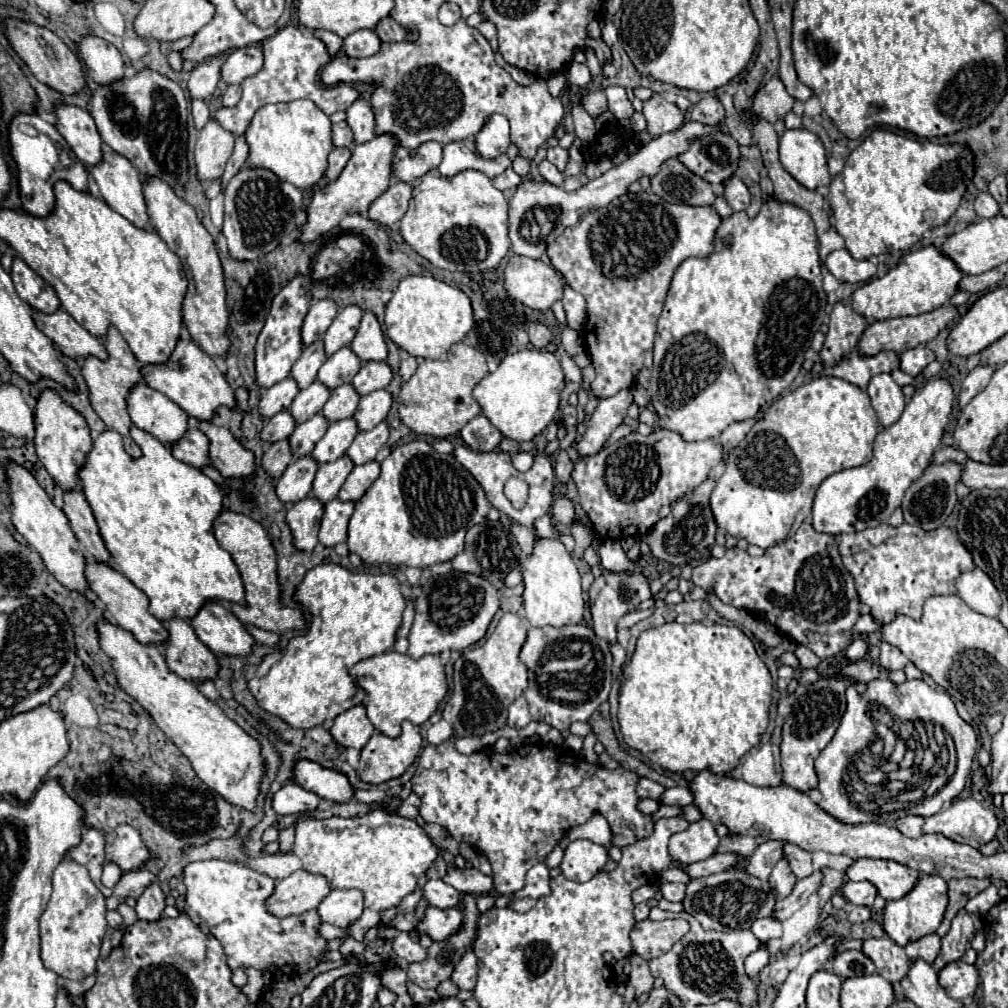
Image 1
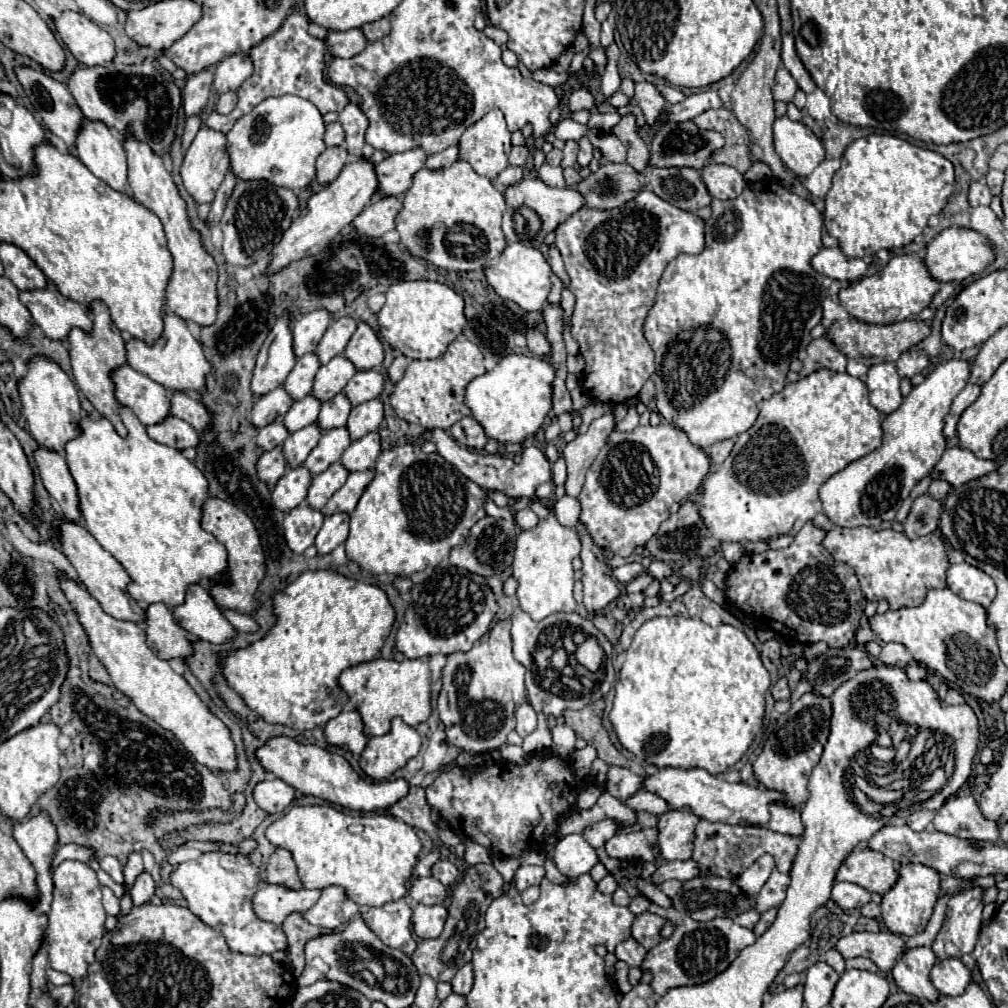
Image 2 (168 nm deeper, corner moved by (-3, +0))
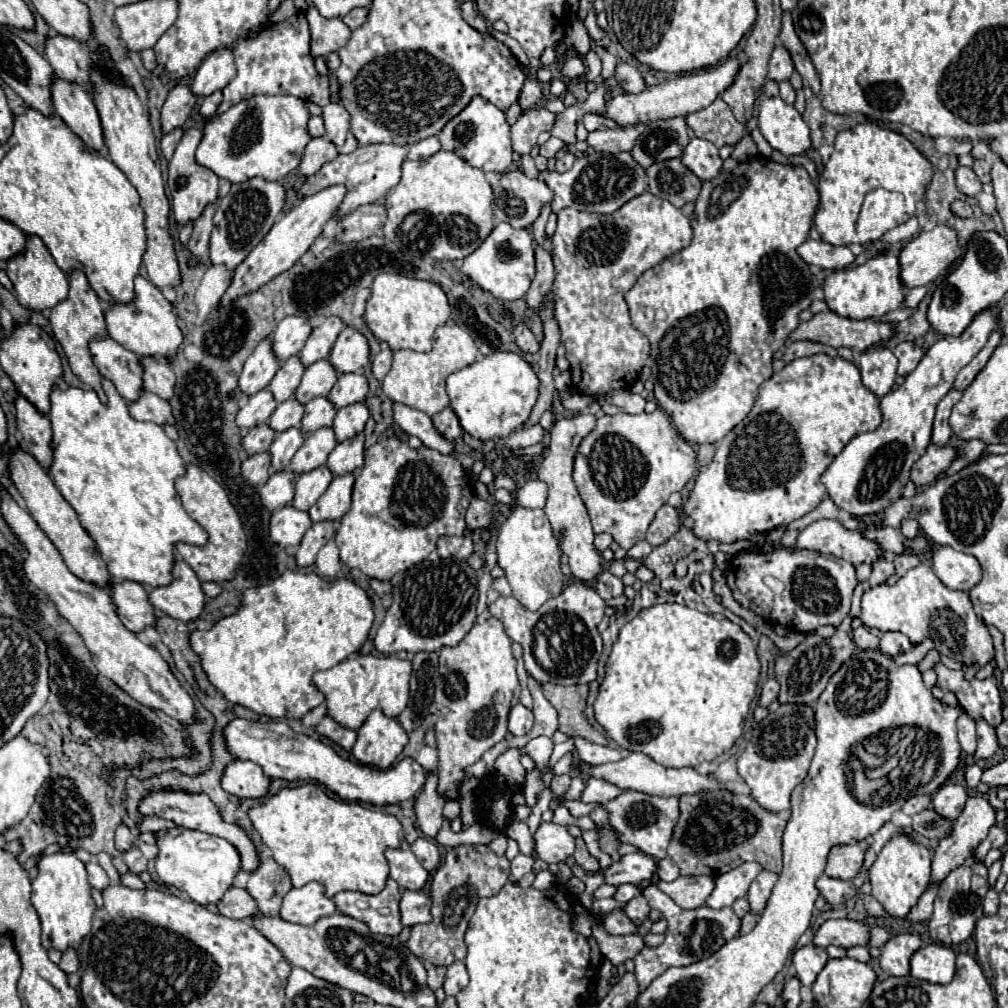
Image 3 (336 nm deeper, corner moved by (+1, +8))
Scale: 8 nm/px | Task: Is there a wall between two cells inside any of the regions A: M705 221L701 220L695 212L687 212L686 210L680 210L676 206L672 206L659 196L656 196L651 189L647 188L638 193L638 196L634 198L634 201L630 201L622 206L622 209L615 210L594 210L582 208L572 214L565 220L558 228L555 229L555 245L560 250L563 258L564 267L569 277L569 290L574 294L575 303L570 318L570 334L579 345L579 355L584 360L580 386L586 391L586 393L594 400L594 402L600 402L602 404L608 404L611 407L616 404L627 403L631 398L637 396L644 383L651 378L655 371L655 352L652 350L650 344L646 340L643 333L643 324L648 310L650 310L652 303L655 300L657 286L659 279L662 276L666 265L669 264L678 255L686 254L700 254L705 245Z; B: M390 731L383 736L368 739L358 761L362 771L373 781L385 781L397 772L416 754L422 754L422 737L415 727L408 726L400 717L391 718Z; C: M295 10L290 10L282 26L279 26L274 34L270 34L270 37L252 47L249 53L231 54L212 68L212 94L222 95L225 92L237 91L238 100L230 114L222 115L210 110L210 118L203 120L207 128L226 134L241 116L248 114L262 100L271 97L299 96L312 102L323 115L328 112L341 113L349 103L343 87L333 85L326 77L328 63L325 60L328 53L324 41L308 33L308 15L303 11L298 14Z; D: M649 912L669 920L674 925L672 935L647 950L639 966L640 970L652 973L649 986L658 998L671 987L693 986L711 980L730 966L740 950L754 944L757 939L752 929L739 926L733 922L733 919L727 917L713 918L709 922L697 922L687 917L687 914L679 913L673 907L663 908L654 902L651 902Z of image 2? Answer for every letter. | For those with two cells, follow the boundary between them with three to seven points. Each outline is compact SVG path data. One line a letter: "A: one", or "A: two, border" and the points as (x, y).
A: one
B: one
C: two, border (249, 53), (248, 57), (252, 62), (253, 70), (237, 88), (237, 91)
D: one

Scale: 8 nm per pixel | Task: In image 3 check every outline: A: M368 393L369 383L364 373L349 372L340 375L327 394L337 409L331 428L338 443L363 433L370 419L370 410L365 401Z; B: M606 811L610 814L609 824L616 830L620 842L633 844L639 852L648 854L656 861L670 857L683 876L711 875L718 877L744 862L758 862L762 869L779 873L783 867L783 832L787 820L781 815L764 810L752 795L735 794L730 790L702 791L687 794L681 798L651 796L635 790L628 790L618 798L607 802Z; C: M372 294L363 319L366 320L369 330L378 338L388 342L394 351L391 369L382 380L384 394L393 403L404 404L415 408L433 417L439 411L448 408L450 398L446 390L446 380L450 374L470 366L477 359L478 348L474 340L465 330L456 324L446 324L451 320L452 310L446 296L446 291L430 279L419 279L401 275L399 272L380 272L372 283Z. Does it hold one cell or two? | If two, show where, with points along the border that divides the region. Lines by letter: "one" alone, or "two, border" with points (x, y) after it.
A: two, border (364, 400), (354, 401), (337, 409)
B: two, border (679, 799), (678, 817), (666, 848), (667, 856)
C: two, border (445, 324), (434, 331), (433, 346), (428, 351), (403, 348), (394, 352)

